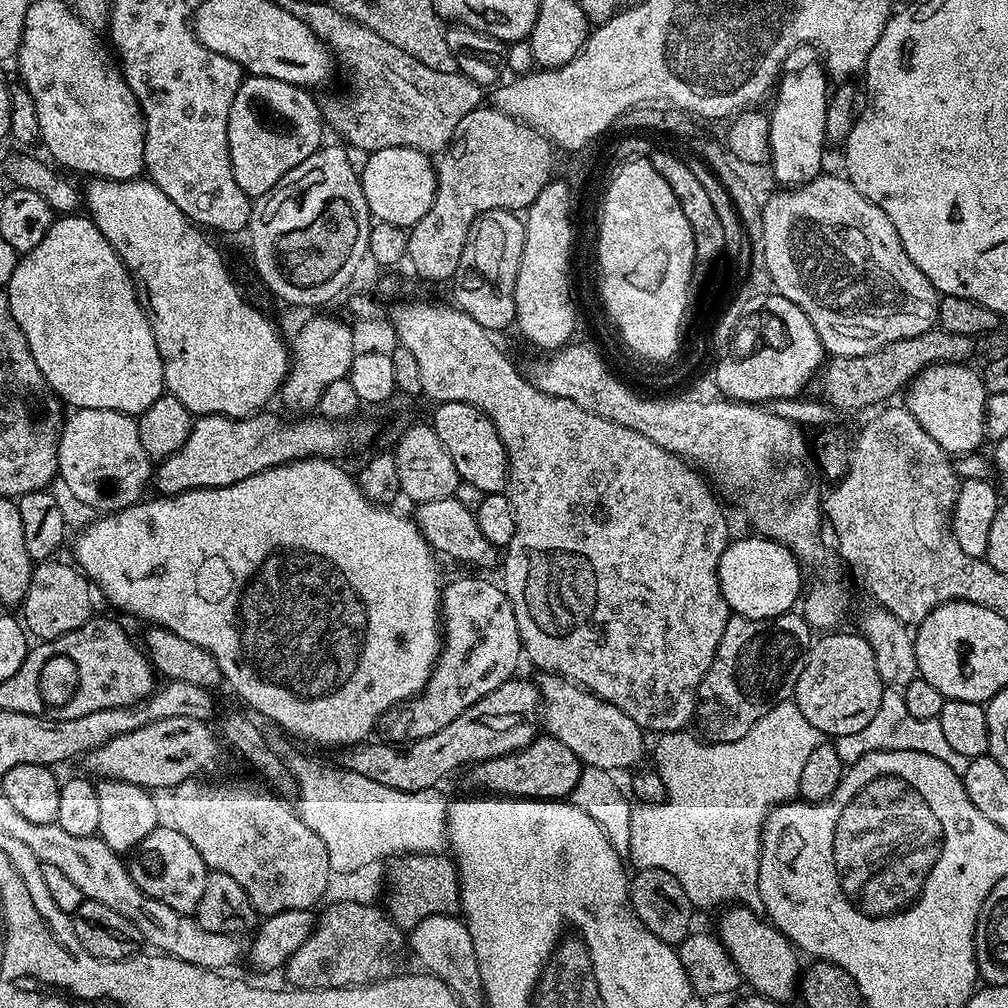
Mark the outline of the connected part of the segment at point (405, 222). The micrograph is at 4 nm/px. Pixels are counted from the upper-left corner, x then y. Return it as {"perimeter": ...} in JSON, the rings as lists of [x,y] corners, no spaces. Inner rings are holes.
{"perimeter":[[[387,148],[367,153],[368,160],[359,169],[360,185],[368,203],[368,210],[376,220],[390,222],[394,226],[411,230],[430,210],[436,197],[437,169],[430,161],[429,153],[413,148]]]}

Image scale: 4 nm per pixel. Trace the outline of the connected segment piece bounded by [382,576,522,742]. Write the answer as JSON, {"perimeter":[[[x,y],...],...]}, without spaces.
{"perimeter":[[[468,576],[465,580],[456,580],[453,584],[445,583],[442,588],[440,602],[442,613],[442,647],[436,666],[432,669],[428,684],[418,695],[404,701],[384,713],[382,717],[382,732],[389,741],[407,742],[426,738],[430,734],[438,734],[442,726],[450,726],[462,710],[470,710],[474,702],[486,698],[490,690],[498,690],[502,682],[513,679],[517,675],[516,667],[522,661],[522,645],[518,622],[514,618],[514,606],[510,606],[508,596],[499,583],[491,584],[488,580],[475,580]]]}

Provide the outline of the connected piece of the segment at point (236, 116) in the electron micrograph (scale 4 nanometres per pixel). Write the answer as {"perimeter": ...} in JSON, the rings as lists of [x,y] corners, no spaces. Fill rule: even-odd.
{"perimeter":[[[245,75],[228,115],[228,145],[234,182],[249,198],[263,198],[294,166],[306,162],[322,146],[326,125],[313,93],[299,84],[269,76]]]}

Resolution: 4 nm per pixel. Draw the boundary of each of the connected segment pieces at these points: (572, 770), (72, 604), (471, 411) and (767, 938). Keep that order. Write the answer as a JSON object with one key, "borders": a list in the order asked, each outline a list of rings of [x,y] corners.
{"borders":[[[[540,734],[525,748],[471,765],[467,775],[469,774],[468,780],[476,790],[483,790],[488,794],[526,800],[563,800],[571,797],[578,785],[581,769],[580,760],[574,750],[570,750],[570,746],[558,742],[556,736]]],[[[53,558],[39,561],[32,569],[30,586],[22,605],[22,623],[37,641],[56,640],[59,636],[78,630],[86,621],[93,619],[93,585],[79,567],[69,564],[63,564],[60,558]]],[[[440,402],[430,417],[433,430],[438,434],[442,446],[446,446],[446,454],[454,462],[461,480],[470,482],[470,486],[478,486],[483,492],[504,492],[508,487],[508,455],[502,446],[502,438],[498,438],[498,430],[494,430],[494,422],[482,410],[470,406],[466,402]]],[[[739,906],[729,907],[720,914],[718,935],[725,950],[740,967],[741,977],[752,987],[749,989],[768,1000],[787,1002],[792,995],[795,997],[798,981],[802,976],[802,967],[800,968],[801,957],[794,945],[772,923],[766,922],[763,915],[749,912],[748,909]]]]}

